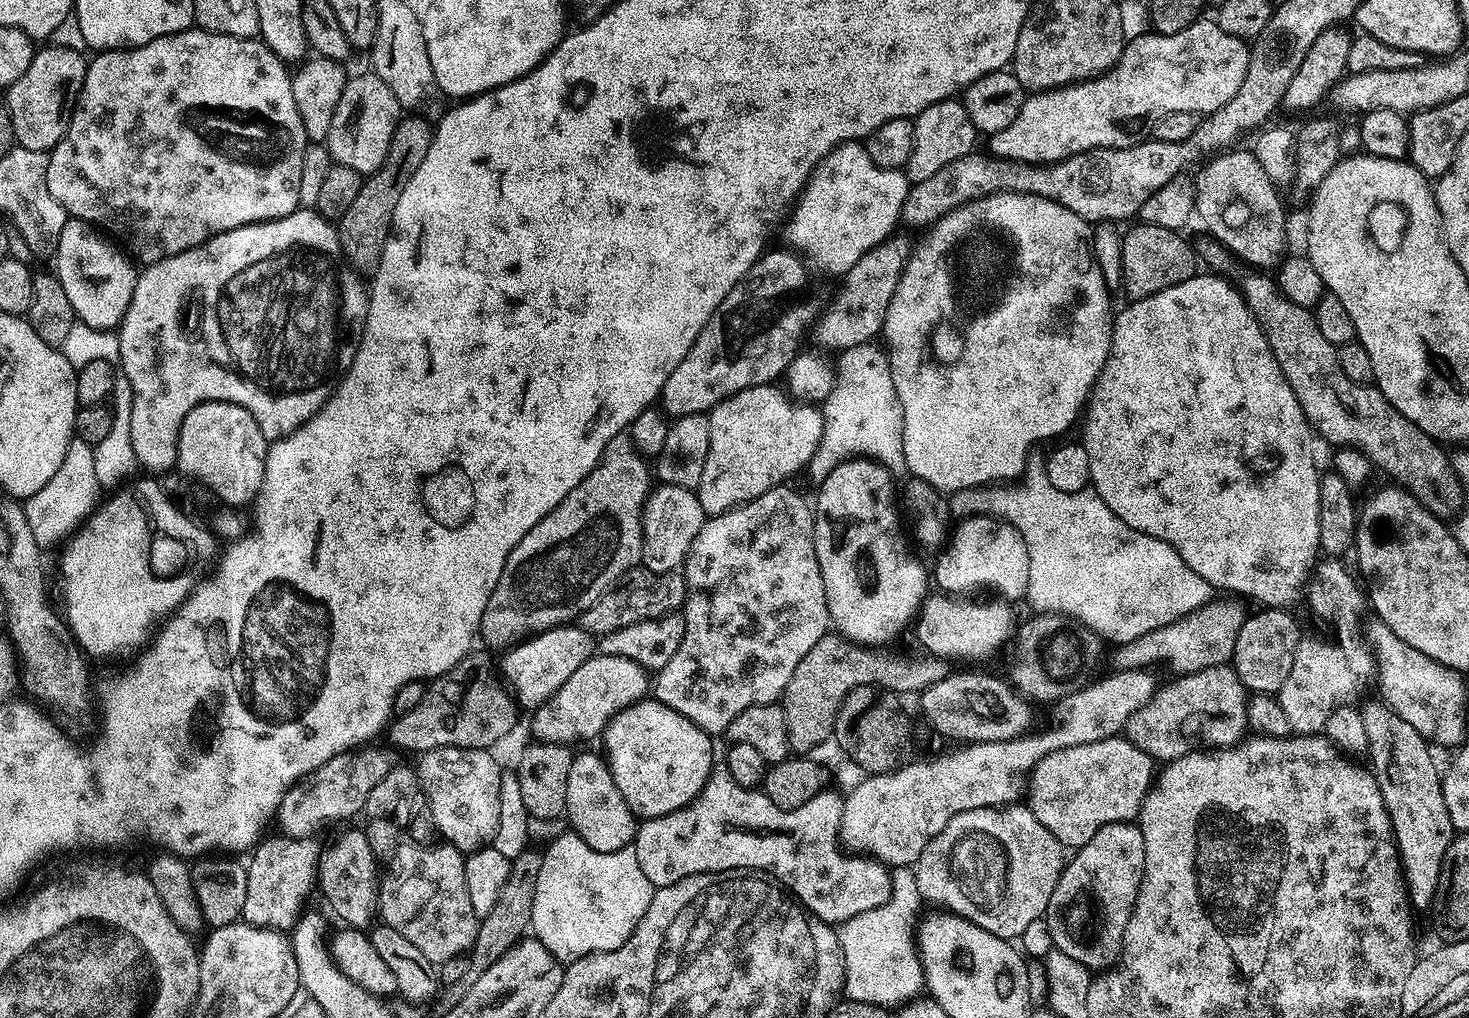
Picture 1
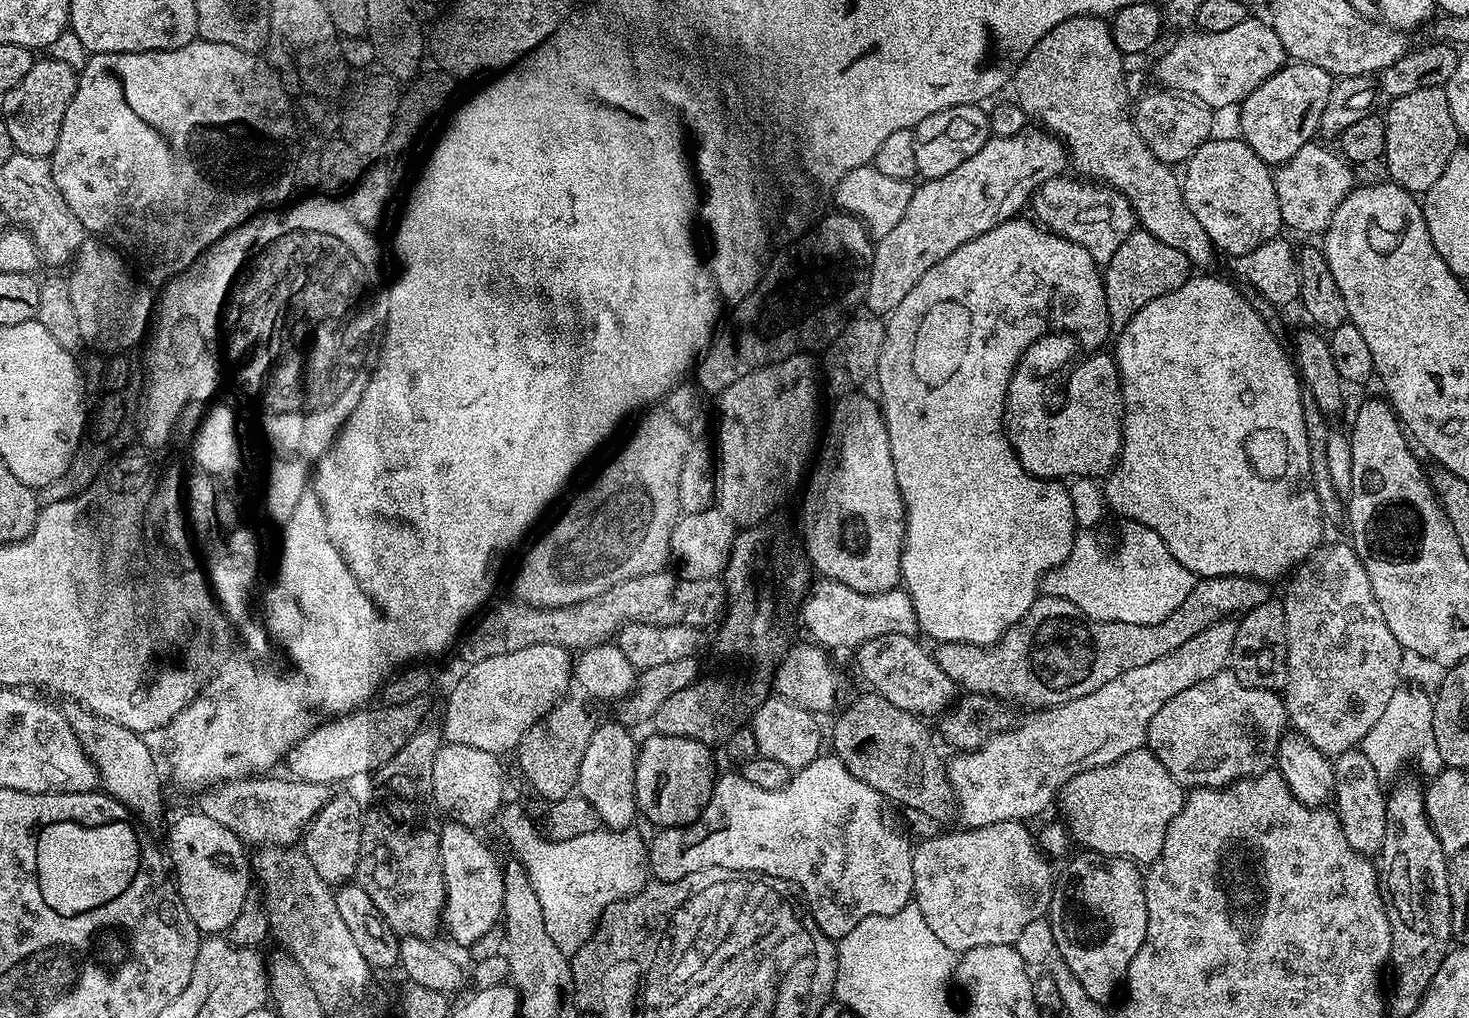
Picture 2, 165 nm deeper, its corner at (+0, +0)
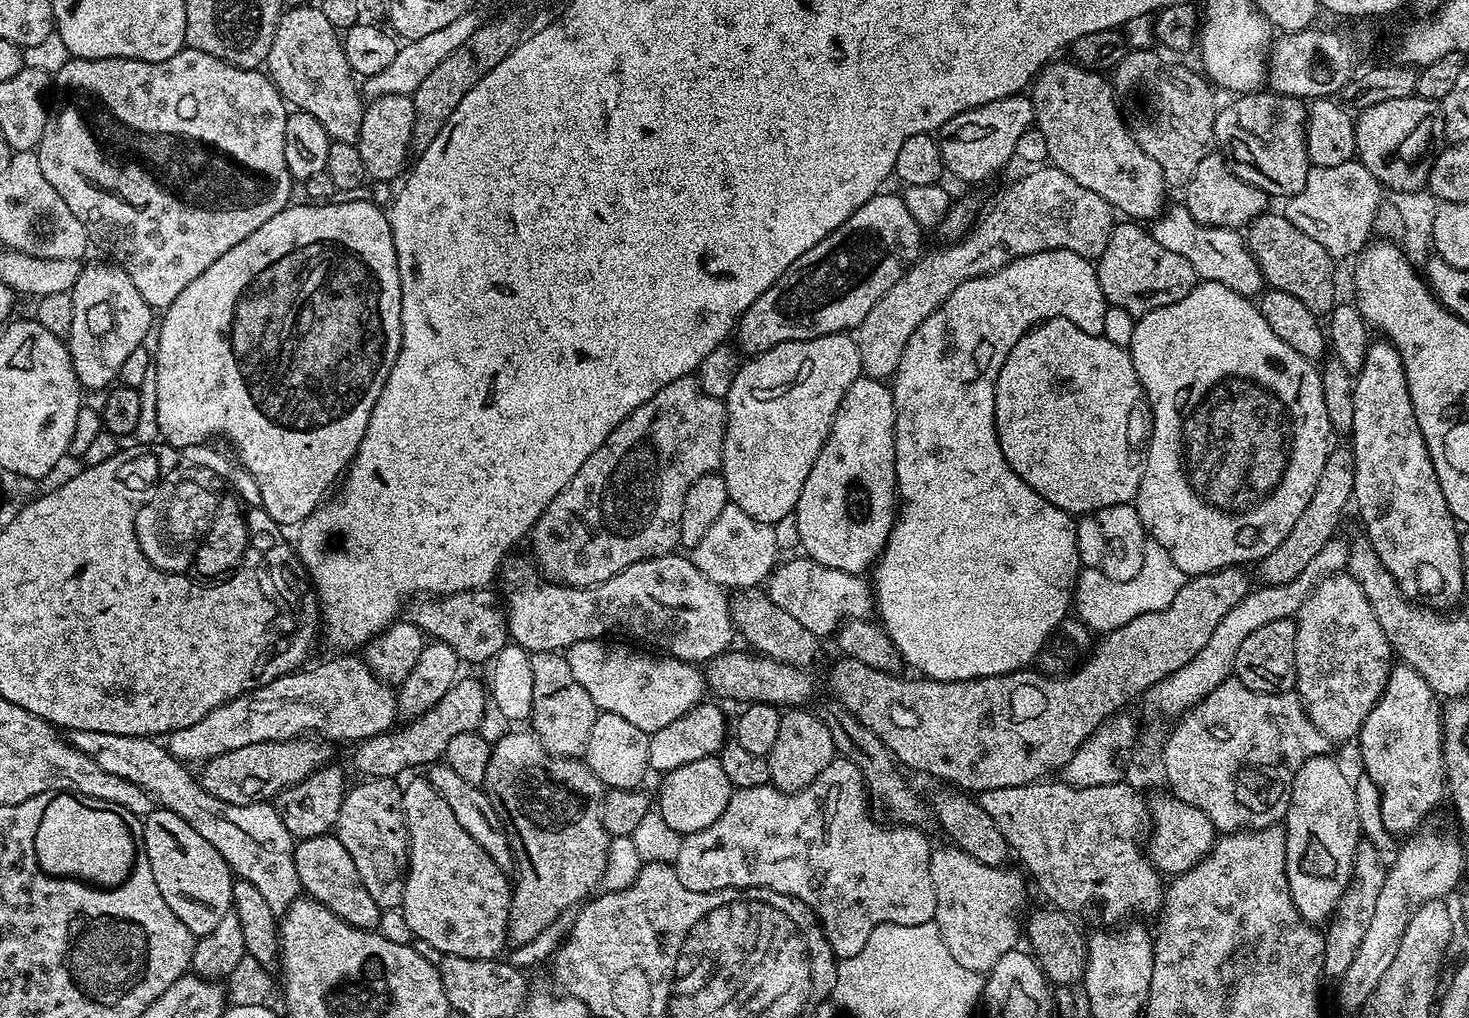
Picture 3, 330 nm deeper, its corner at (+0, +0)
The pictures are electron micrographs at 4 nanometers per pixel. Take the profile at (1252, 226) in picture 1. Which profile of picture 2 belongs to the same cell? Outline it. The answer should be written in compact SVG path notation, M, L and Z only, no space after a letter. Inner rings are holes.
M1209 138L1196 153L1186 162L1182 172L1182 187L1184 201L1190 206L1190 214L1202 222L1202 230L1206 230L1212 243L1221 253L1229 252L1229 257L1235 258L1262 246L1262 242L1270 242L1281 235L1280 228L1285 227L1284 219L1278 206L1278 194L1273 169L1243 138L1236 140L1216 140Z

